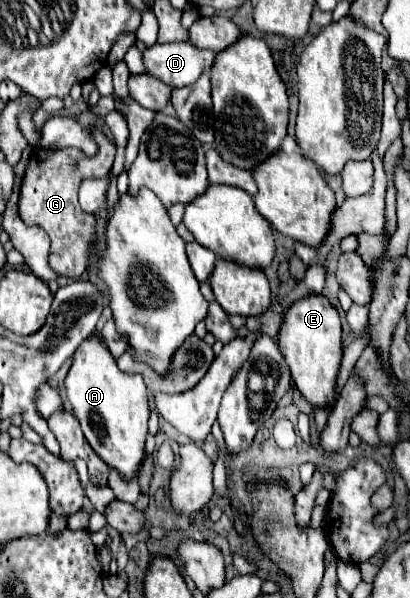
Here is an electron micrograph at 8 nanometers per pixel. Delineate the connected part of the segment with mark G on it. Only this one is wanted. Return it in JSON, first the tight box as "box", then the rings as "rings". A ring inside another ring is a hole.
{"box":[19,129,115,279],"rings":[[[95,129],[93,135],[99,145],[99,153],[95,153],[93,157],[73,147],[57,149],[53,153],[33,149],[19,199],[19,211],[21,217],[25,217],[25,223],[41,225],[51,239],[51,255],[49,255],[51,267],[55,269],[57,275],[69,279],[77,279],[85,273],[91,261],[89,245],[95,233],[93,215],[89,215],[87,219],[87,213],[79,205],[79,185],[85,177],[93,177],[93,179],[107,177],[115,159],[115,145],[109,141],[109,137],[101,129]]]}

